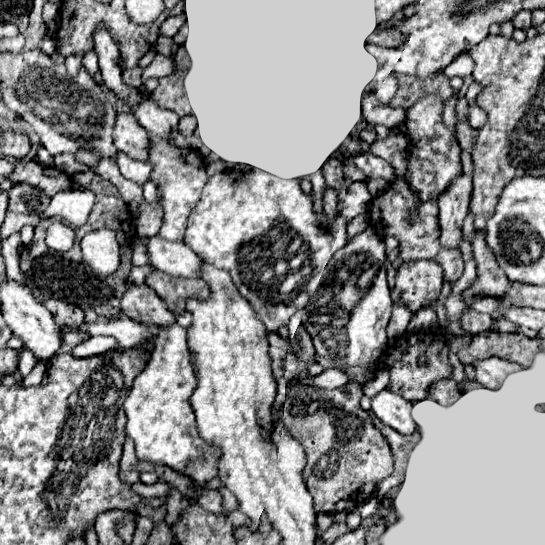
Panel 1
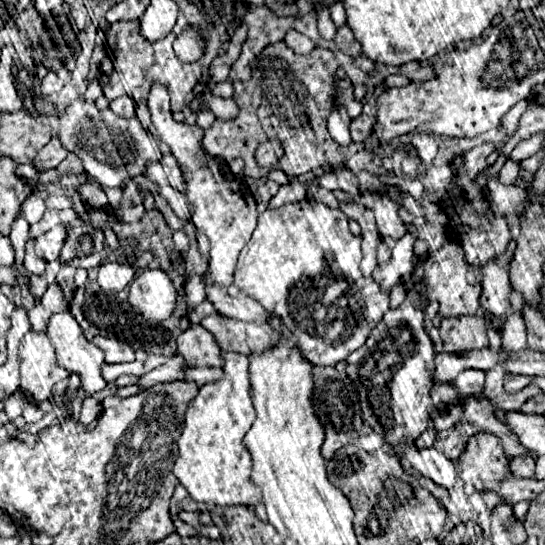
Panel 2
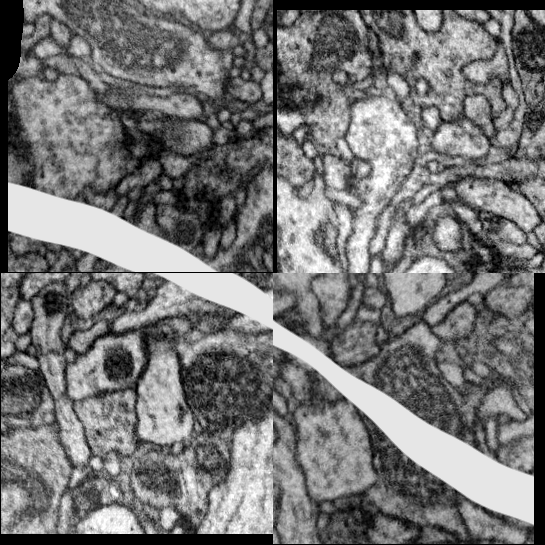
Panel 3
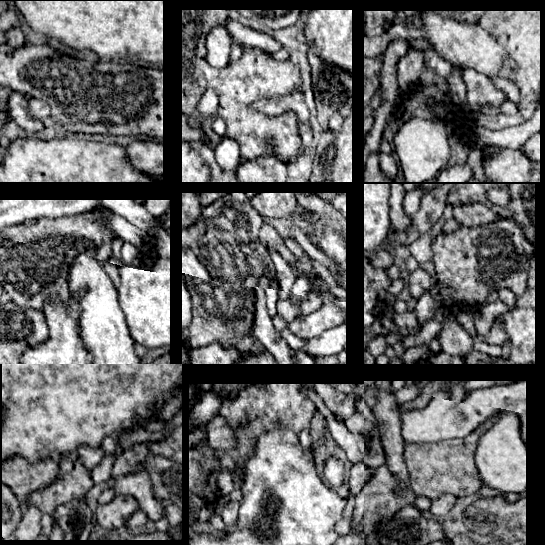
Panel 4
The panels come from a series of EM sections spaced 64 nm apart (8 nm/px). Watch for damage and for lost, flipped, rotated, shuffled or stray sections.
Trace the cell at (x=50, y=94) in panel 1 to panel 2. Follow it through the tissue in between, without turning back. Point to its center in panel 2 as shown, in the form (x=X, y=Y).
(x=113, y=150)

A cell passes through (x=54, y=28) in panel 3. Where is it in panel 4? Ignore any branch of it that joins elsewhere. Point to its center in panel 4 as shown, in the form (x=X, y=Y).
(x=16, y=104)

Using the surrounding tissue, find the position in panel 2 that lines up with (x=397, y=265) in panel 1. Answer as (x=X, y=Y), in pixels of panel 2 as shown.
(x=441, y=326)

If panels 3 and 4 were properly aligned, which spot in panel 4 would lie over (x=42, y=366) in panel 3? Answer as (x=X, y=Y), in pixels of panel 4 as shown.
(x=377, y=417)

